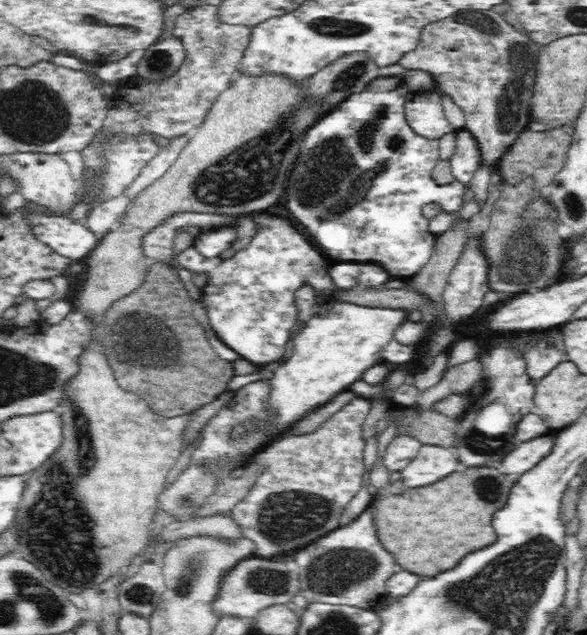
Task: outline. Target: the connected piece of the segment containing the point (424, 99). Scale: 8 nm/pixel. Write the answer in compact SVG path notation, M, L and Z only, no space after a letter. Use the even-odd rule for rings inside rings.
M415 91L407 95L405 118L411 129L426 139L439 140L454 129L446 120L437 91Z

